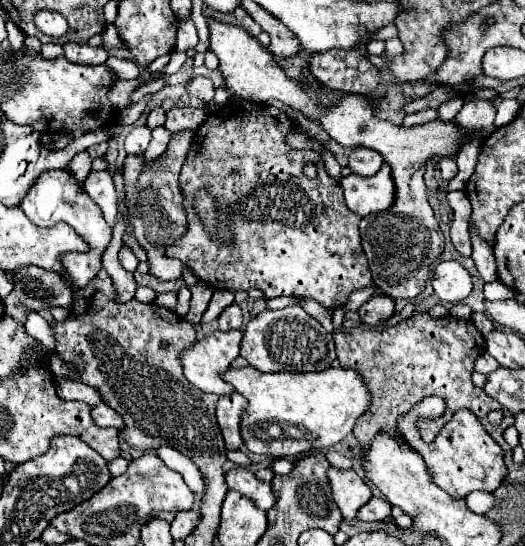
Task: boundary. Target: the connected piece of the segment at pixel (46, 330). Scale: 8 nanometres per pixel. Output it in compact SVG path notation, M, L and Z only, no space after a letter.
M38 312L26 314L26 330L30 332L30 336L40 338L42 344L52 348L52 324L48 324Z

